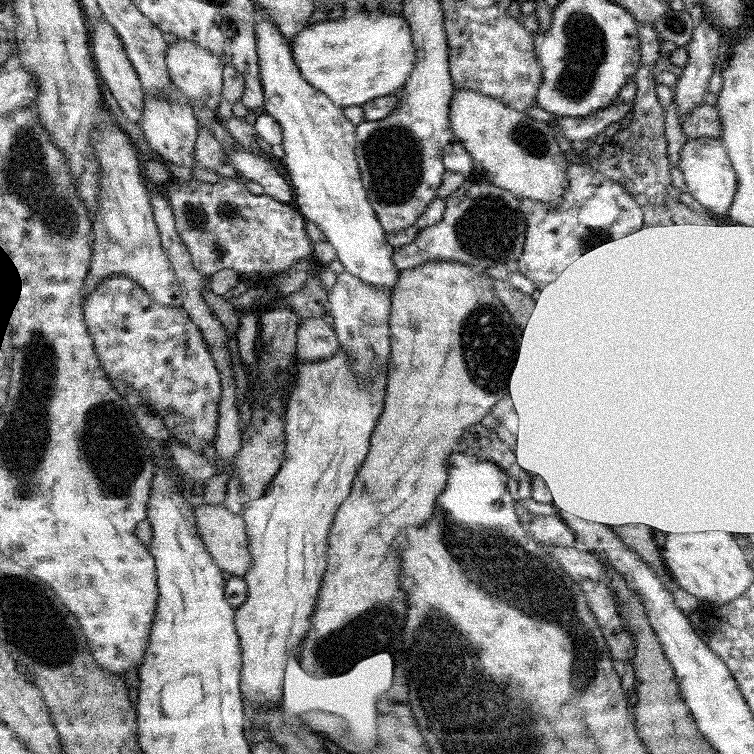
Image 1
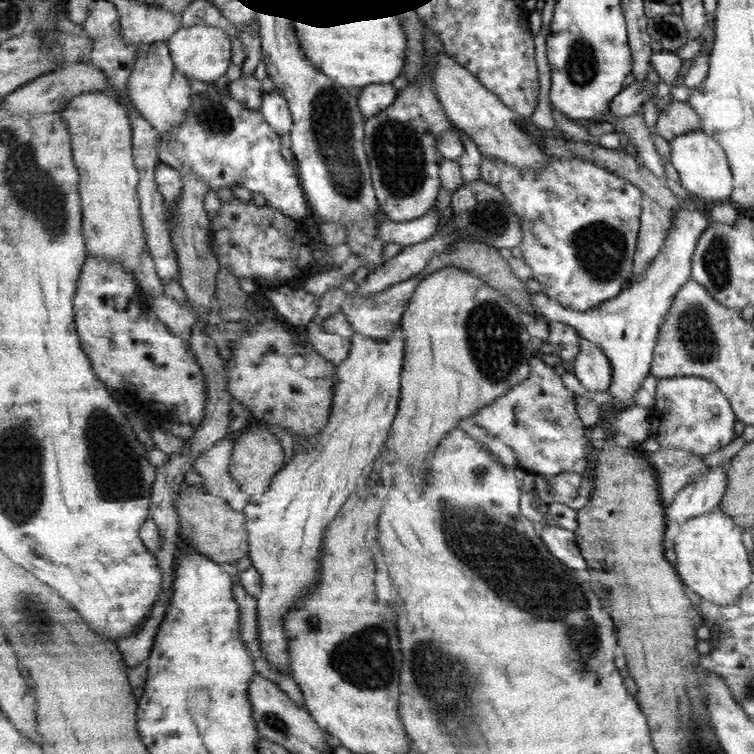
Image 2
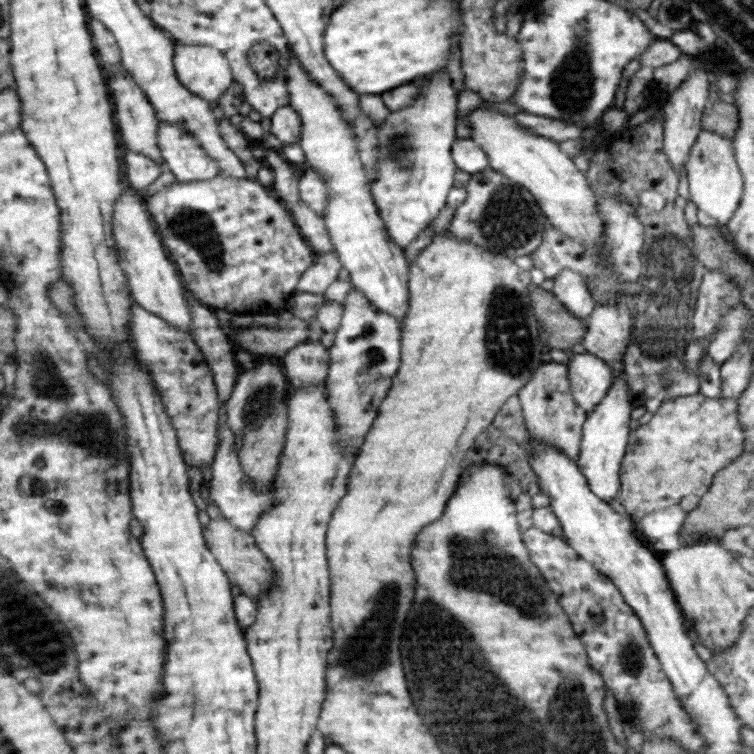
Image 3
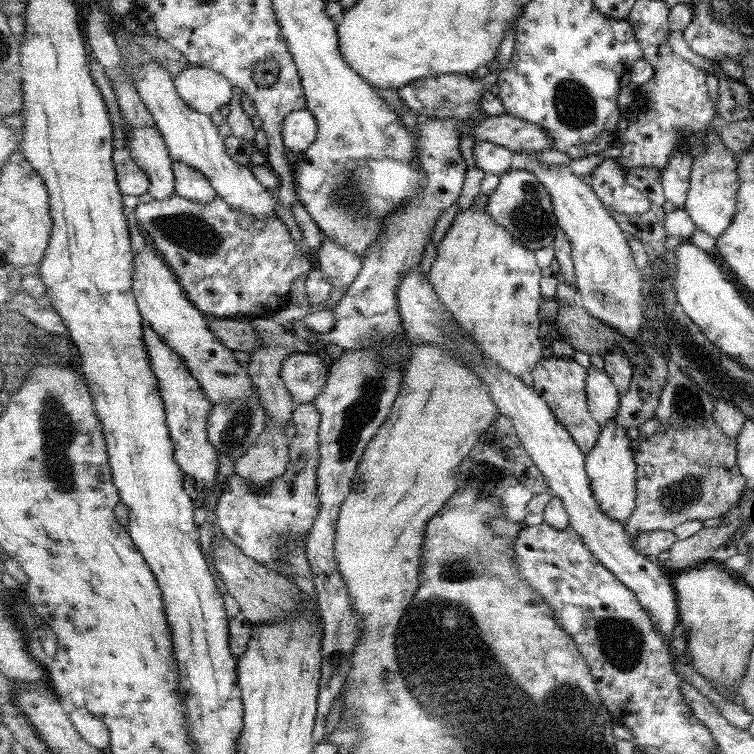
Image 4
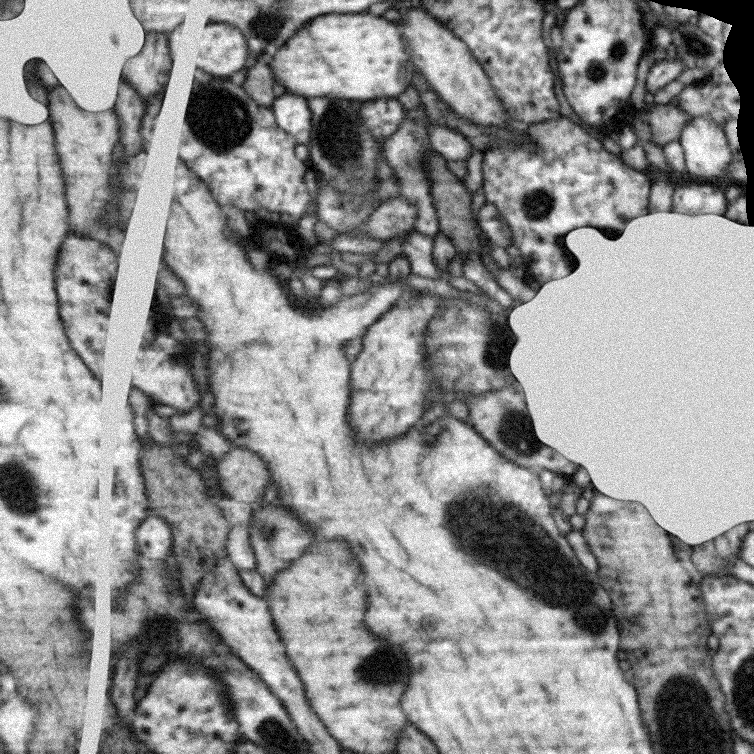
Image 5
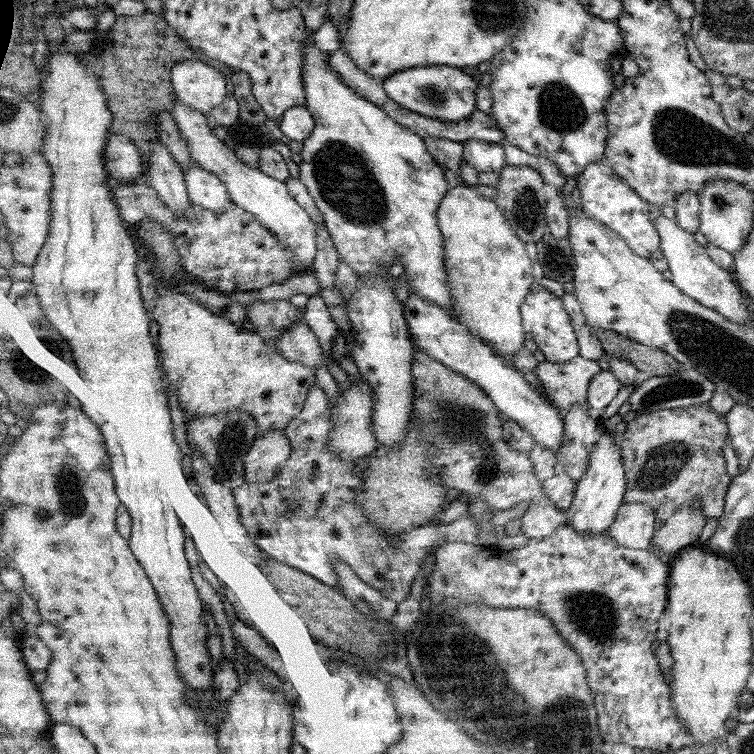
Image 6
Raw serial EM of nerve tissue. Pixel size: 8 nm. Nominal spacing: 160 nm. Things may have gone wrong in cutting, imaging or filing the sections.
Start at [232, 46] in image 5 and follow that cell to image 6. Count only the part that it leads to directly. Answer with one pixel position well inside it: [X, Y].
[195, 84]

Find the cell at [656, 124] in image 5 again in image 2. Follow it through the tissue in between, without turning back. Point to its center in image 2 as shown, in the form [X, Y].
[679, 118]

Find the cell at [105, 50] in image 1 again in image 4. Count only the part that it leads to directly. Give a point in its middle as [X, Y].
[148, 149]

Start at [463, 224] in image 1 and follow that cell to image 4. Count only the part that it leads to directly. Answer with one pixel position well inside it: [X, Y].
[524, 205]

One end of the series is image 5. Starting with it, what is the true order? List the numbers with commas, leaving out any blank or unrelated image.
5, 2, 1, 3, 4, 6

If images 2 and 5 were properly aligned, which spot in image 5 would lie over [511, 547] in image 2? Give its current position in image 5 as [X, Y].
[523, 546]

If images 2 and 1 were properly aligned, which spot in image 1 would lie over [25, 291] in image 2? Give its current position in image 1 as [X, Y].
[39, 294]

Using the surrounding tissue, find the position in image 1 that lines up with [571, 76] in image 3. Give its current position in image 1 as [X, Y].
[570, 77]

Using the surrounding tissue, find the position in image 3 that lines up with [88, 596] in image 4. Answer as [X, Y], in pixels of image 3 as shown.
[91, 610]

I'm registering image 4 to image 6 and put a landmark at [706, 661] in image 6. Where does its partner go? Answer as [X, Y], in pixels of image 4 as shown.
[711, 680]

